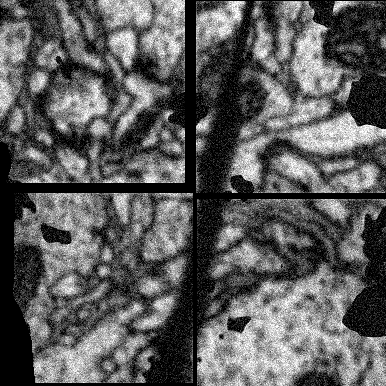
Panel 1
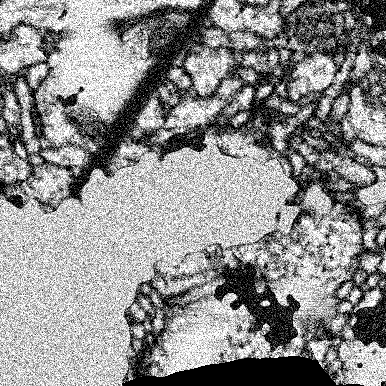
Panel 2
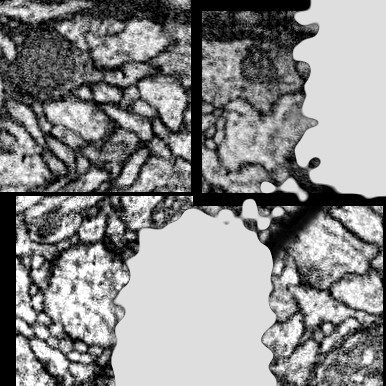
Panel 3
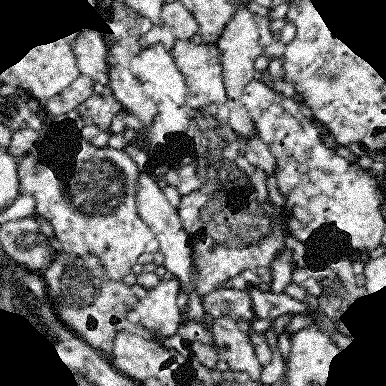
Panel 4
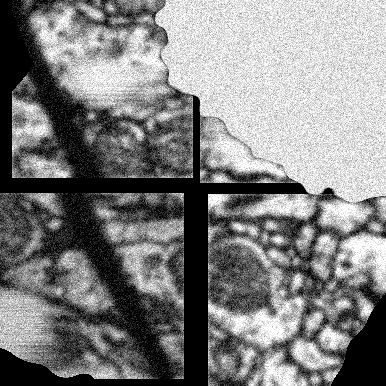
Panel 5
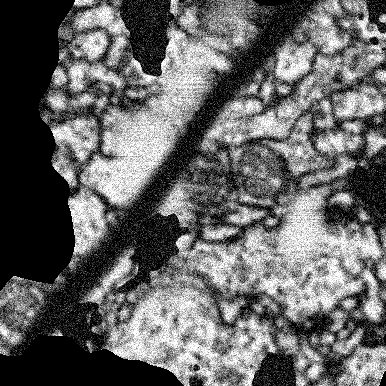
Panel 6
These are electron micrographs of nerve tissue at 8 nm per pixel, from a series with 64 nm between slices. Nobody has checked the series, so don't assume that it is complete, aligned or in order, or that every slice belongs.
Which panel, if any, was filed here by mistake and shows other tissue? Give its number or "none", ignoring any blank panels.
1

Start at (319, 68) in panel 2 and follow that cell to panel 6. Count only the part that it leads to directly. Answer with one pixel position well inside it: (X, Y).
(363, 101)

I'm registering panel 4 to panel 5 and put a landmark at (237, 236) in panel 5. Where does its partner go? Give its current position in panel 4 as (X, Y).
(130, 162)

